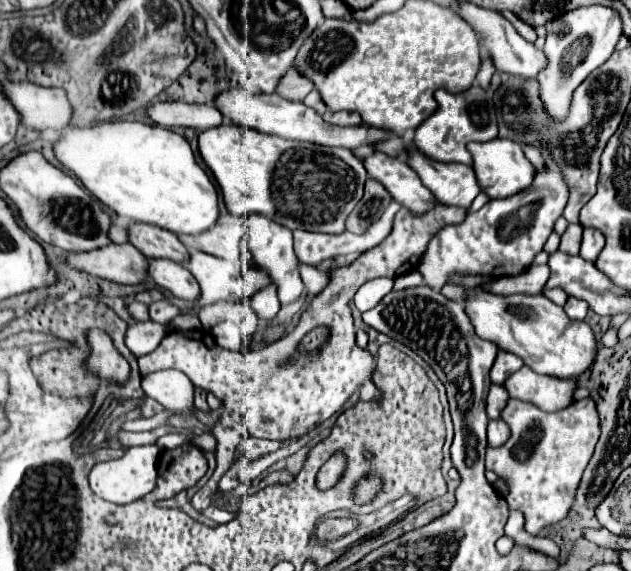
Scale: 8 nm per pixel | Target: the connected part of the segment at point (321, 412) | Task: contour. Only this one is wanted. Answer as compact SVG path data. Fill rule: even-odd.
M434 204L434 208L426 214L414 214L402 206L394 218L392 232L378 246L362 252L350 266L332 270L330 284L312 300L308 310L302 312L298 326L290 334L274 344L264 346L262 350L246 352L246 382L242 382L242 364L236 360L242 358L242 354L218 348L214 336L204 330L174 330L166 334L154 352L138 358L140 374L146 376L152 372L176 368L184 372L194 386L212 392L222 402L224 414L232 414L234 420L242 422L250 434L268 440L296 440L340 412L352 396L356 396L360 402L376 400L372 398L374 388L378 390L372 382L376 360L368 350L356 344L354 318L348 308L348 302L354 298L356 290L372 278L396 278L416 270L430 236L434 236L434 232L438 232L442 226L458 224L464 218L466 210L458 206ZM316 326L330 328L328 344L316 356L298 354L298 342Z

